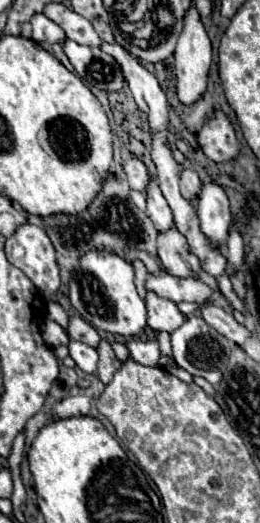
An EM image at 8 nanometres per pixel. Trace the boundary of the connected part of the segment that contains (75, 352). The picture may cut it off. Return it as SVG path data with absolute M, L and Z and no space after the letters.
M70 341L68 343L70 349L70 357L76 361L76 365L84 371L84 373L96 373L96 365L98 365L98 353L94 347L80 343L80 341Z

